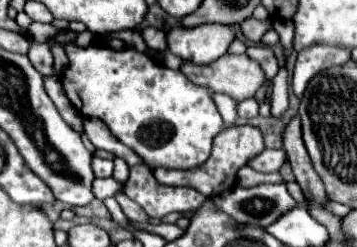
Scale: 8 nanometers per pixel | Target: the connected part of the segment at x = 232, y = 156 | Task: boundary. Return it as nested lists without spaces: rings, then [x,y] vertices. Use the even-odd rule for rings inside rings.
[[[232,125],[222,129],[216,137],[214,137],[214,147],[212,147],[212,155],[210,159],[196,169],[190,171],[176,171],[176,169],[154,169],[154,177],[158,179],[158,183],[162,185],[184,185],[184,187],[192,187],[198,189],[202,195],[206,197],[216,197],[226,189],[232,189],[236,185],[236,173],[240,167],[244,167],[252,157],[256,157],[256,153],[264,151],[264,139],[262,133],[252,127],[252,125]]]

